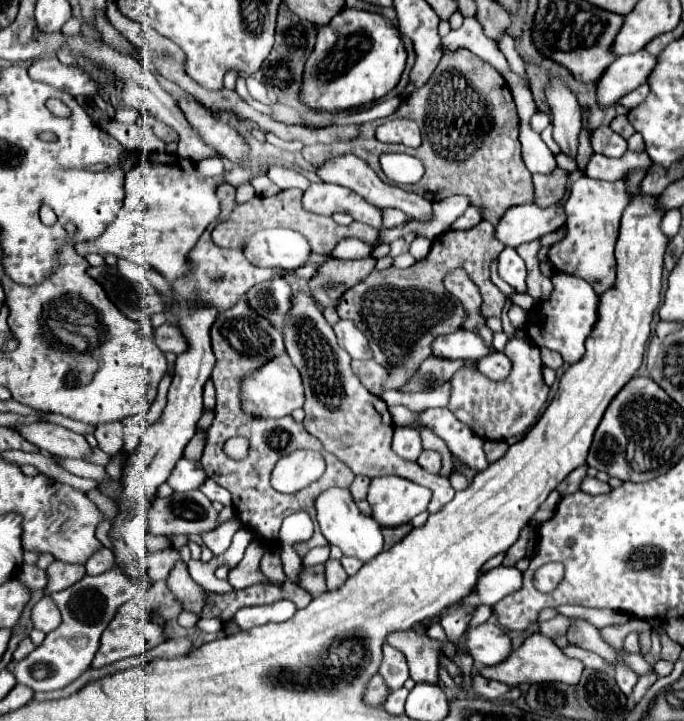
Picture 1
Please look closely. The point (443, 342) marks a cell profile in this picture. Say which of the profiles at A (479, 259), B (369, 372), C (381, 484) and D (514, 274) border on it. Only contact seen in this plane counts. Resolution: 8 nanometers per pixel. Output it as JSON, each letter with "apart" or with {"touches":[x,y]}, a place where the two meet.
{"A":{"touches":[441,335]},"B":"apart","C":"apart","D":"apart"}

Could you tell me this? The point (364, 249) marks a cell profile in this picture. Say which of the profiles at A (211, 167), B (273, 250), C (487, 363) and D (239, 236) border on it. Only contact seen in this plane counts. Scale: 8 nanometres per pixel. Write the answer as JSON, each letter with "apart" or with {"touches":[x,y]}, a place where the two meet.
{"A":"apart","B":"apart","C":"apart","D":{"touches":[350,237]}}

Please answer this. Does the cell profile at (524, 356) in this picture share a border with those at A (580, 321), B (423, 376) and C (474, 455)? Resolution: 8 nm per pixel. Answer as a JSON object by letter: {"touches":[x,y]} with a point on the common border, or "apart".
{"A":{"touches":[532,342]},"B":{"touches":[456,371]},"C":{"touches":[465,423]}}

